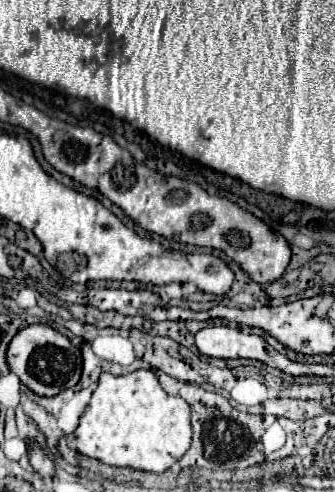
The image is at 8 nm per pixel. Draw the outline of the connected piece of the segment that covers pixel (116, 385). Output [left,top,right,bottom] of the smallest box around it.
[67,368,193,472]

